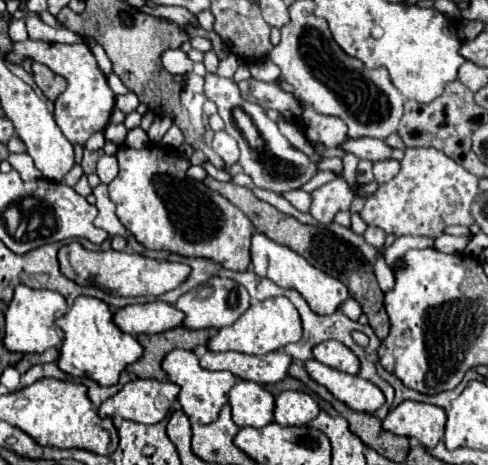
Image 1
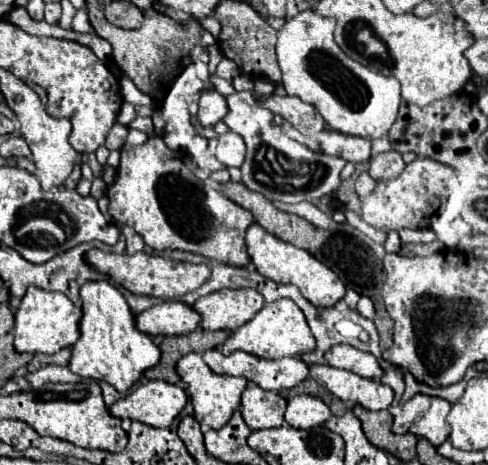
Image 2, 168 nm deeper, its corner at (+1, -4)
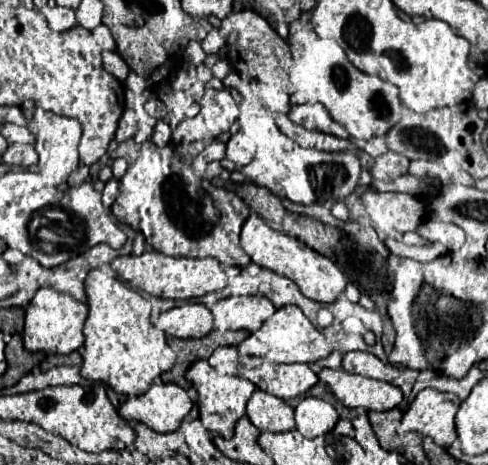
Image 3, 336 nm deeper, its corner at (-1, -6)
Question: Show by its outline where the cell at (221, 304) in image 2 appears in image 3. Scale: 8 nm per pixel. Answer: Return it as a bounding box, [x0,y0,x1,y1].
[210,296,274,332]

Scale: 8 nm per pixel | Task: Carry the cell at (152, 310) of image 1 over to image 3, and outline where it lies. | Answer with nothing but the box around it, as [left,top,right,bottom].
[154,302,212,338]

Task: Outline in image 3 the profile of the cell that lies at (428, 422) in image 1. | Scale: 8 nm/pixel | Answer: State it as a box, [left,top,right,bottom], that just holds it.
[398,388,460,448]

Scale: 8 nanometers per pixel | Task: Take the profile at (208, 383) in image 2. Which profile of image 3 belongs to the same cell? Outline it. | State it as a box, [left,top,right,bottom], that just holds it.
[188,360,256,438]

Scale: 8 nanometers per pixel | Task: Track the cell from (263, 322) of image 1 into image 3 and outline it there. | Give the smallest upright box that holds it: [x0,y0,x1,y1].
[236,304,332,364]

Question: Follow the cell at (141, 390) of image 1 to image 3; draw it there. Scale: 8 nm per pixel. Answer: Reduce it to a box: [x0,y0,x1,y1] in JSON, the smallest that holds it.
[120,378,192,432]

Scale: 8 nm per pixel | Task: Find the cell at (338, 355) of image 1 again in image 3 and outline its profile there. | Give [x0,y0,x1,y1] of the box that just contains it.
[342,350,400,382]

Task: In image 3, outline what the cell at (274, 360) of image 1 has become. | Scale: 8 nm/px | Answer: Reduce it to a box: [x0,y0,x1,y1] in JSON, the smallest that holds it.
[208,346,318,400]

